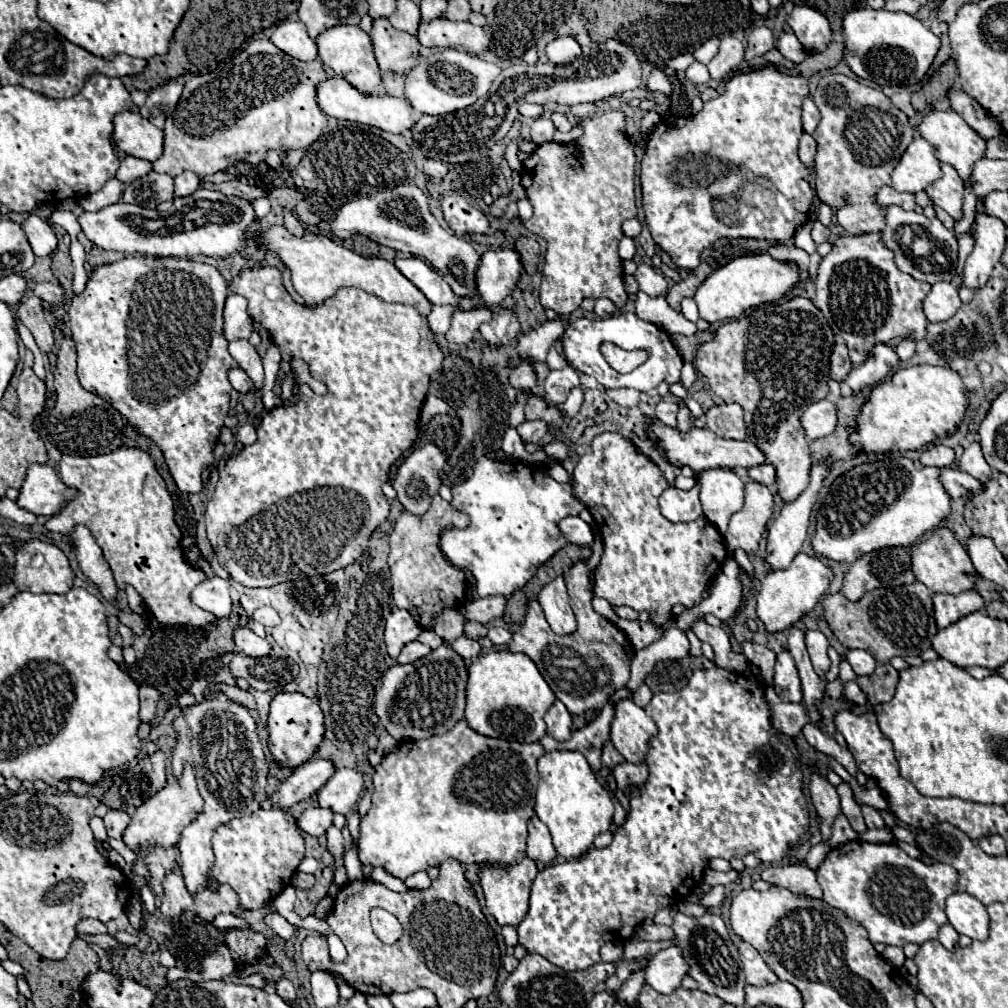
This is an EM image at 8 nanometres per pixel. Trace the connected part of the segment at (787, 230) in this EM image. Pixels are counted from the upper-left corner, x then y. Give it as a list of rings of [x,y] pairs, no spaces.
[[[768,65],[756,71],[740,71],[734,73],[728,83],[726,83],[726,91],[722,95],[718,95],[712,101],[706,101],[702,111],[698,111],[692,117],[670,117],[660,121],[648,137],[646,143],[646,151],[642,157],[642,175],[640,175],[640,185],[642,185],[642,207],[644,207],[644,217],[646,217],[646,225],[654,237],[654,241],[662,247],[662,251],[666,251],[670,255],[670,259],[674,261],[676,267],[680,269],[688,269],[694,271],[700,265],[700,253],[712,245],[714,241],[722,239],[722,237],[746,237],[746,239],[776,239],[776,241],[790,241],[796,233],[796,229],[800,225],[804,225],[808,221],[808,213],[812,207],[812,199],[814,199],[814,189],[808,183],[808,169],[806,165],[800,161],[798,157],[798,141],[802,137],[802,121],[800,121],[800,113],[802,113],[802,99],[808,95],[808,79],[802,75],[786,75],[780,73],[776,67]]]

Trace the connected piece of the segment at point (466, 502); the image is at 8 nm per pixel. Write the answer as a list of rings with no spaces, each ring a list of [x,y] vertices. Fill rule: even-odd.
[[[486,455],[476,461],[474,473],[460,485],[452,487],[452,501],[450,505],[466,513],[470,517],[470,525],[466,529],[446,529],[440,535],[440,551],[454,567],[466,567],[472,571],[476,579],[476,593],[480,597],[488,595],[504,595],[510,597],[514,591],[522,589],[556,551],[560,551],[568,541],[558,529],[560,519],[568,515],[576,515],[584,509],[584,503],[576,499],[572,485],[554,481],[546,467],[536,465],[536,471],[524,461],[494,461]]]

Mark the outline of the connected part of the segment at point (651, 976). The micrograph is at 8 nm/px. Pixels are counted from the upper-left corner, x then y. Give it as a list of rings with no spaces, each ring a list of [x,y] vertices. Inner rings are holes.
[[[678,945],[658,951],[646,967],[646,983],[654,987],[658,993],[666,995],[678,989],[686,975],[688,963],[684,961],[684,953],[680,953]]]

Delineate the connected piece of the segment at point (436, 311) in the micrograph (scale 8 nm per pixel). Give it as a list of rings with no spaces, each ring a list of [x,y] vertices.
[[[434,305],[432,313],[428,315],[428,327],[434,335],[444,335],[450,329],[454,307],[452,305]]]

